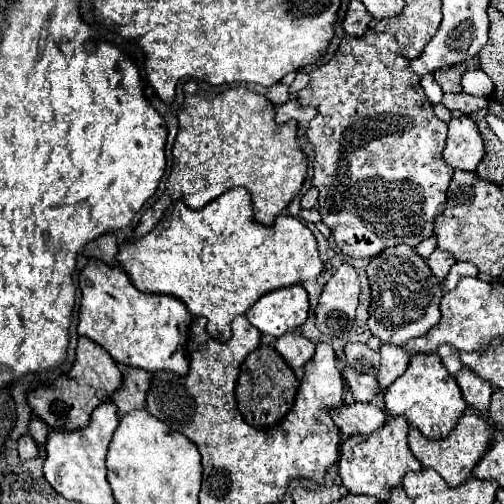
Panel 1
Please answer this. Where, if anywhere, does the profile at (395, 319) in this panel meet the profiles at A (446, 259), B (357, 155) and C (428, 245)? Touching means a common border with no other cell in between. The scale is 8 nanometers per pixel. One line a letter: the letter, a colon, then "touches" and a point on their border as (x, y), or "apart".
A: touches (431, 271)
B: touches (393, 245)
C: touches (417, 254)

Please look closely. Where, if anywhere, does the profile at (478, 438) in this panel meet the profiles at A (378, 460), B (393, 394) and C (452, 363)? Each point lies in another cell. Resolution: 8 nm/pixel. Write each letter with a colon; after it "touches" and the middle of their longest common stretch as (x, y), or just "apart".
A: touches (411, 449)
B: touches (440, 437)
C: apart

